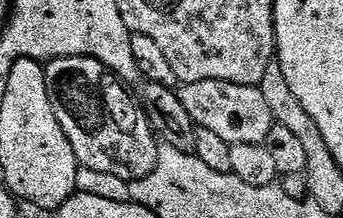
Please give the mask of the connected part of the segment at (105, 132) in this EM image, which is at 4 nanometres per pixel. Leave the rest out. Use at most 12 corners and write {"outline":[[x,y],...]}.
{"outline":[[94,58],[44,79],[81,167],[128,183],[162,146],[140,142],[127,85]]}

